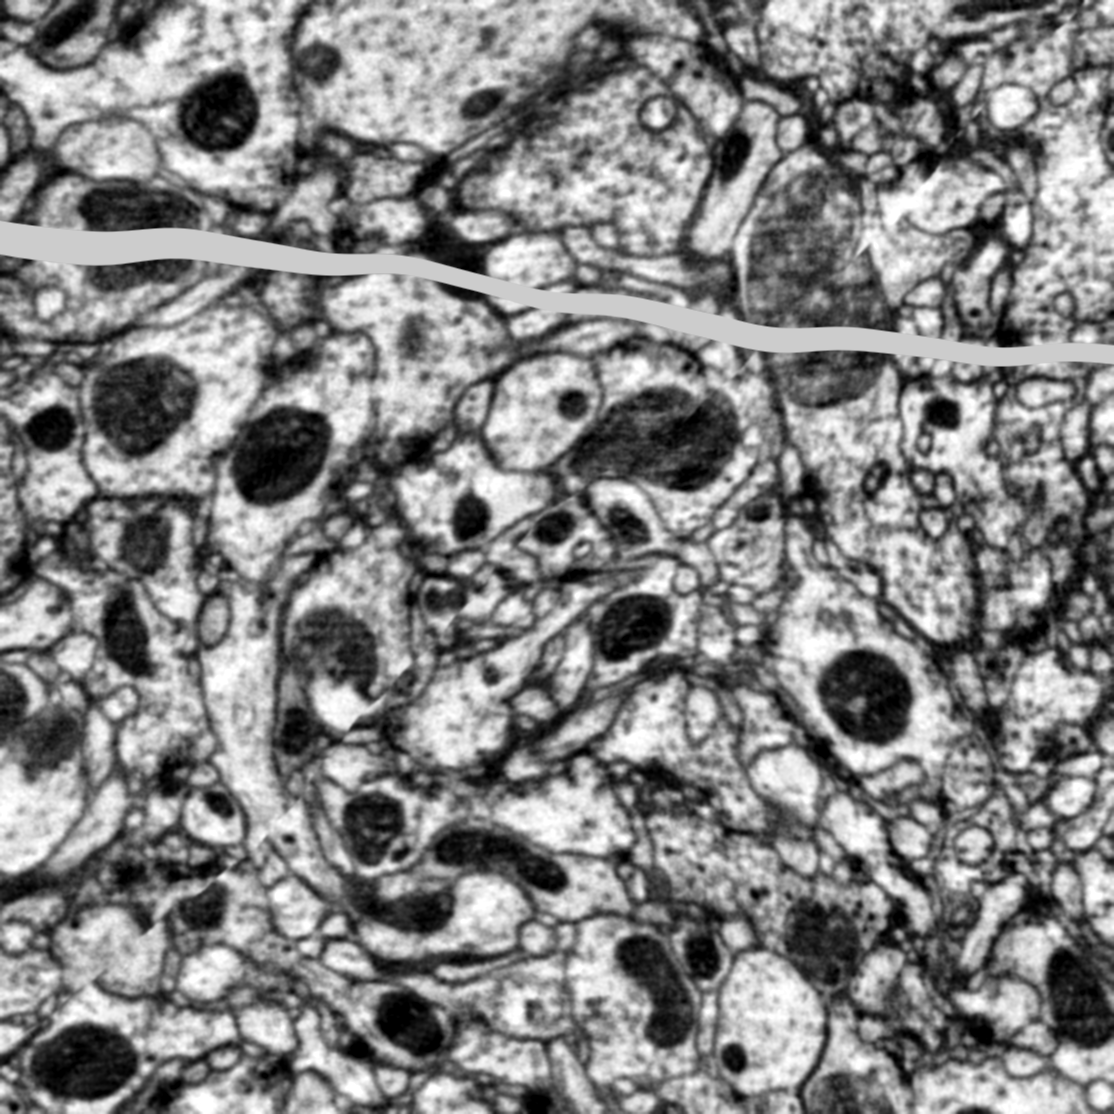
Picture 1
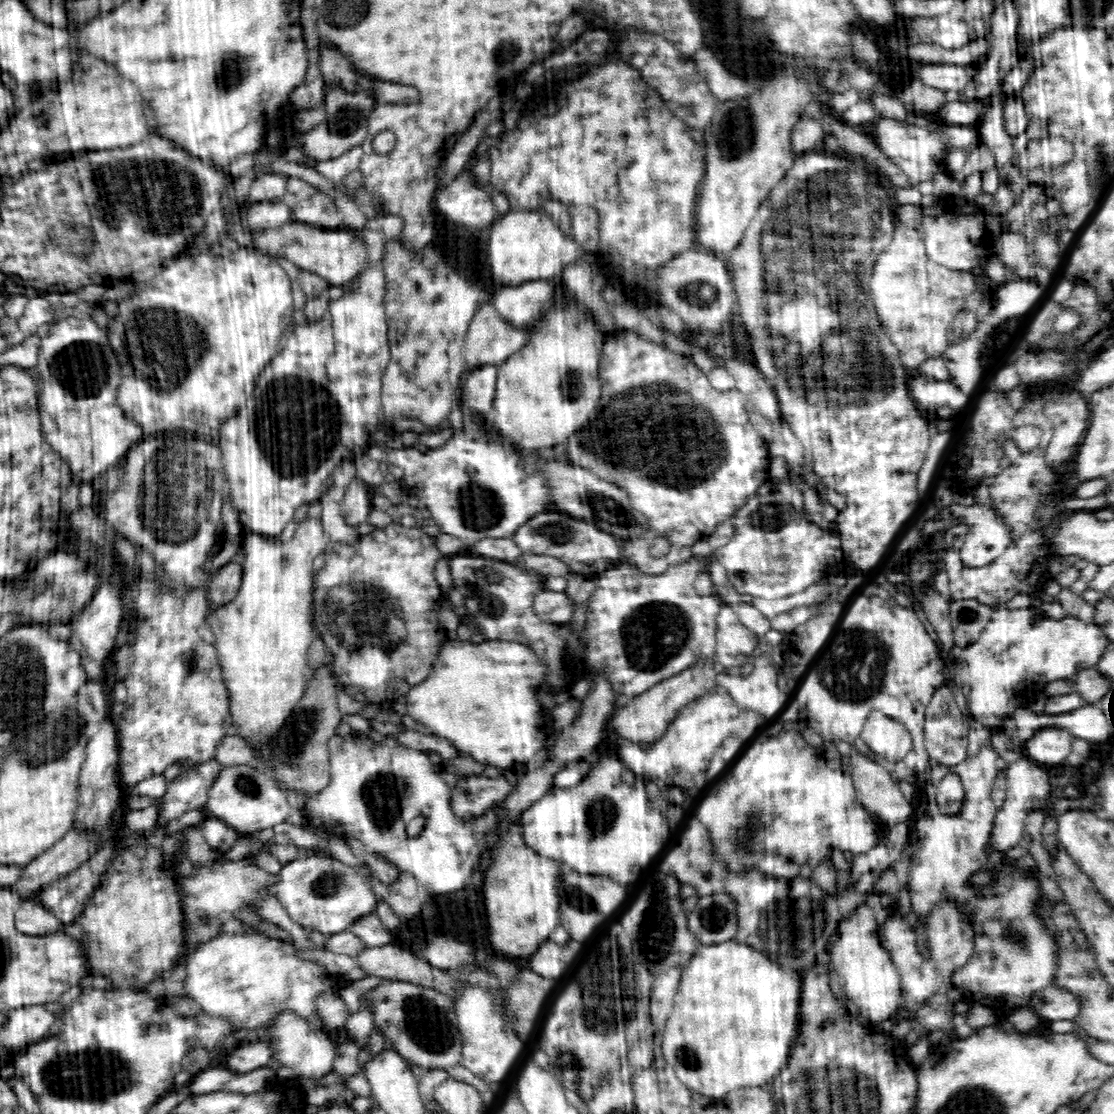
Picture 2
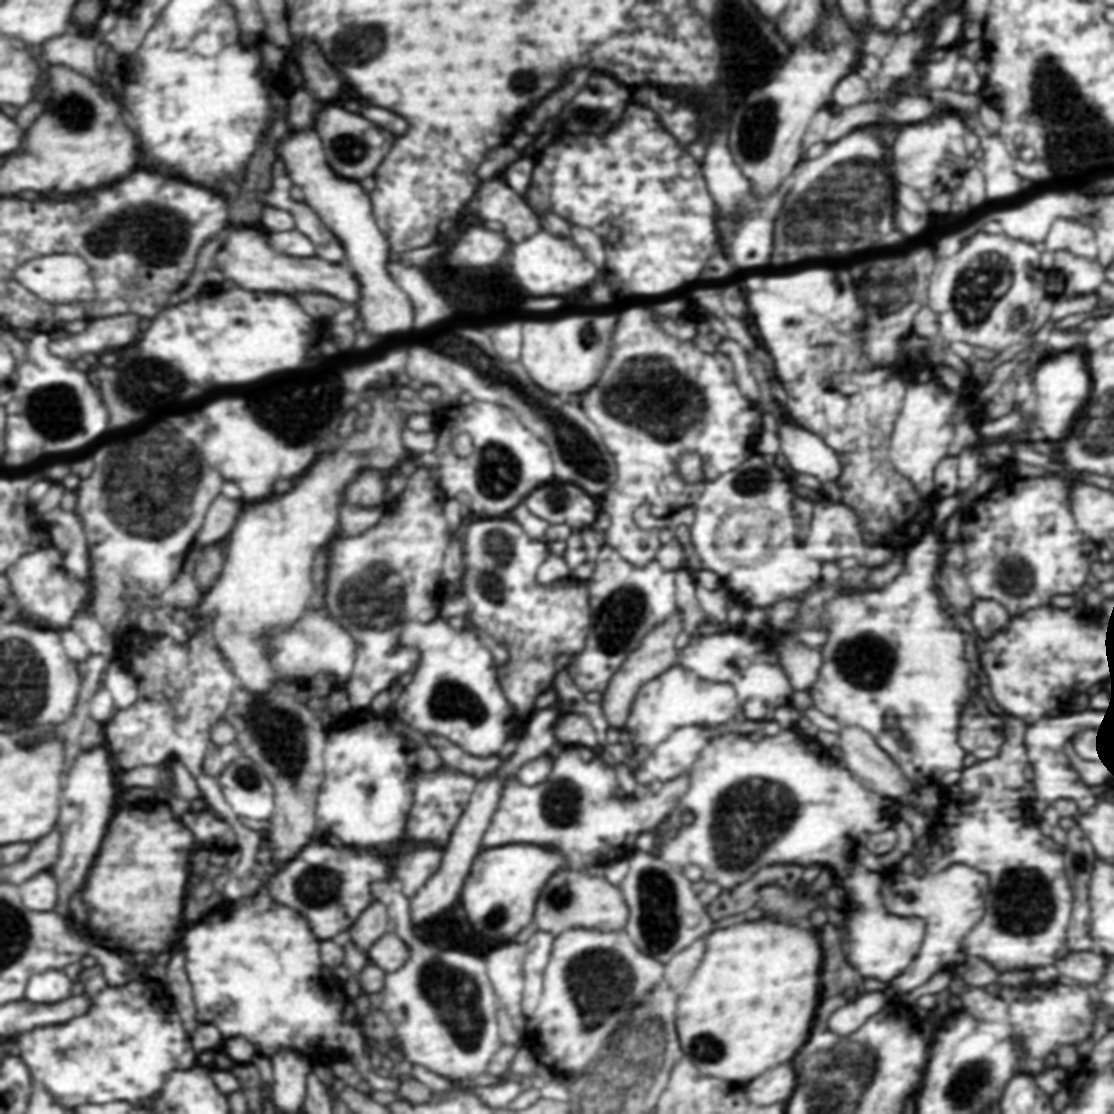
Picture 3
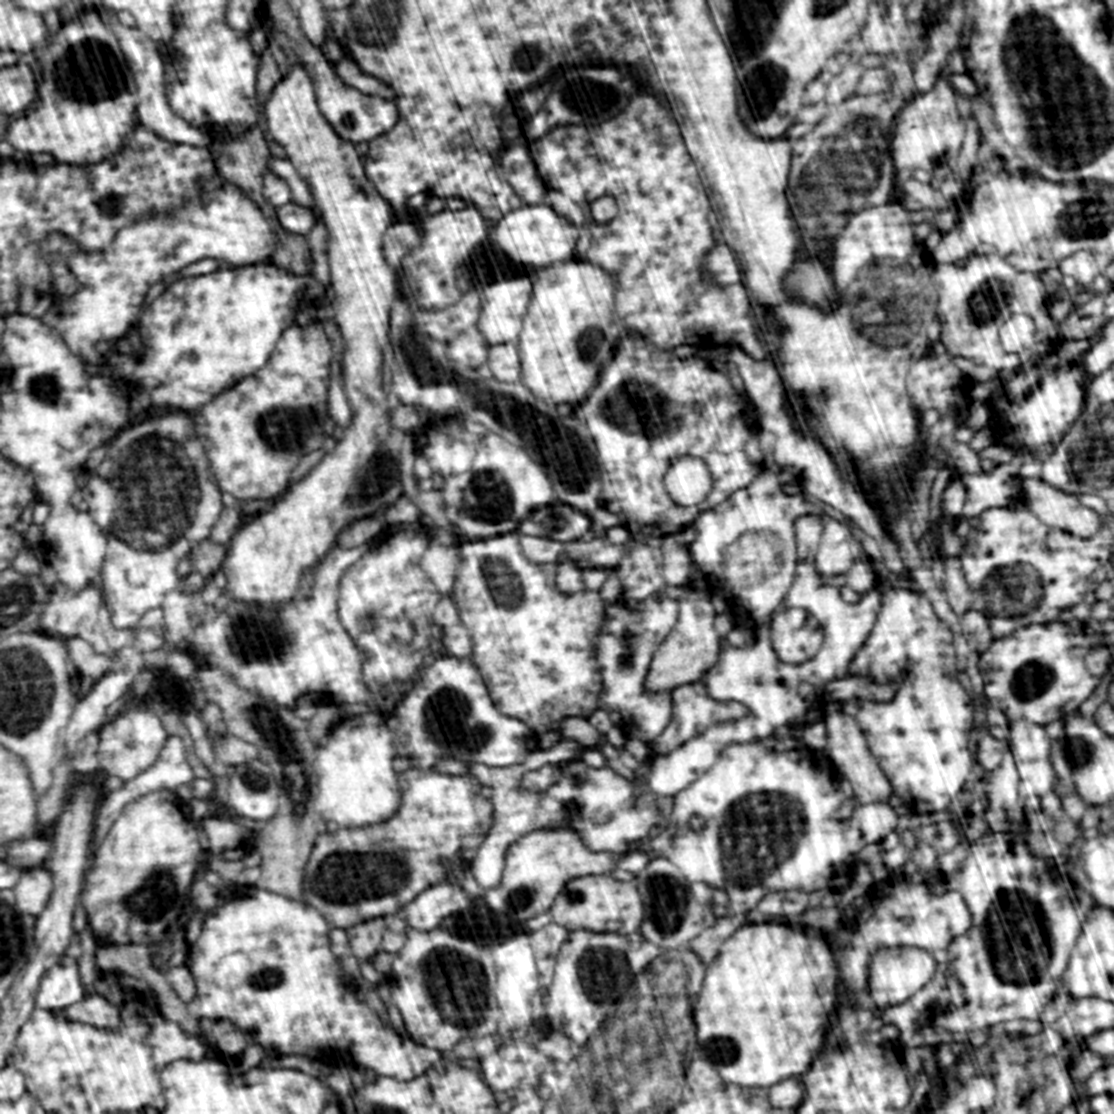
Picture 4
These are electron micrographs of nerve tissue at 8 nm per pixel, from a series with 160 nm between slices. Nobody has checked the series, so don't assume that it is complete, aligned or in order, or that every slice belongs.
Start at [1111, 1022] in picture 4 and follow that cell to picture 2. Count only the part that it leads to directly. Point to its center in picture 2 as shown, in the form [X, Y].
[1053, 1004]

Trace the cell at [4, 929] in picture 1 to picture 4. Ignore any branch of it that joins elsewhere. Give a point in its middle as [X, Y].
[33, 891]

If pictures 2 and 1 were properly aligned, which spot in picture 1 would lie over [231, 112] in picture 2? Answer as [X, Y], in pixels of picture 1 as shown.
[224, 150]

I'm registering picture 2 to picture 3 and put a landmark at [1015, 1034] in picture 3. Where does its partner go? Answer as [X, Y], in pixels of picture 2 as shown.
[1008, 1080]

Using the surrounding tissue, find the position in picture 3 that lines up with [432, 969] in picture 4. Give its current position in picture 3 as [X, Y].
[426, 981]

